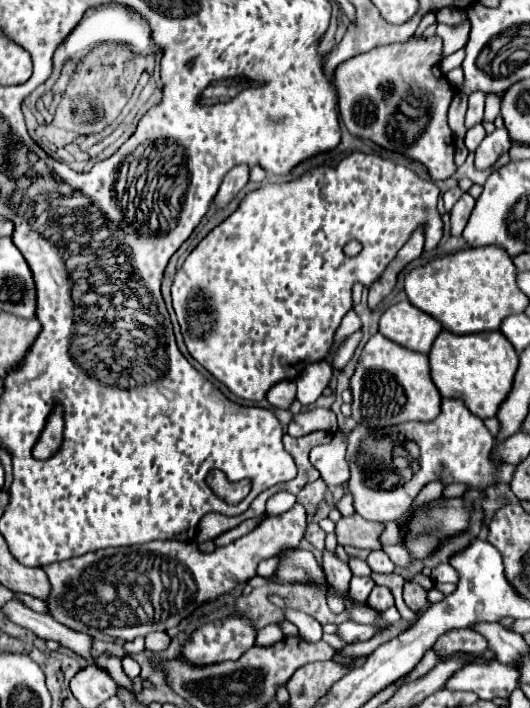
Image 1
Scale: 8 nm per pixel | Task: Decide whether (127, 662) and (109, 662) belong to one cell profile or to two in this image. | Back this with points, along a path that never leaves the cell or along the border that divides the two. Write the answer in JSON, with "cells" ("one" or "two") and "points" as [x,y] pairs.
{"cells":"two","points":[[121,660],[122,668],[124,669],[126,676],[128,676],[128,678],[131,678],[133,681]]}

